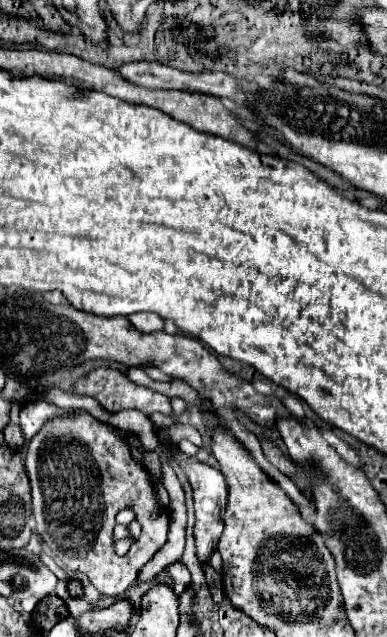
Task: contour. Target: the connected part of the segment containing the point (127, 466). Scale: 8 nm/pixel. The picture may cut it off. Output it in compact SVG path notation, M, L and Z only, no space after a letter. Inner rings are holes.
M75 411L75 417L53 417L31 439L25 469L33 489L37 533L45 545L67 569L71 565L71 569L85 573L101 595L119 597L125 593L137 581L141 567L165 545L169 515L155 503L155 491L143 467L131 459L113 427L85 411ZM121 509L133 509L143 527L137 543L125 555L117 555L113 547L115 515Z

